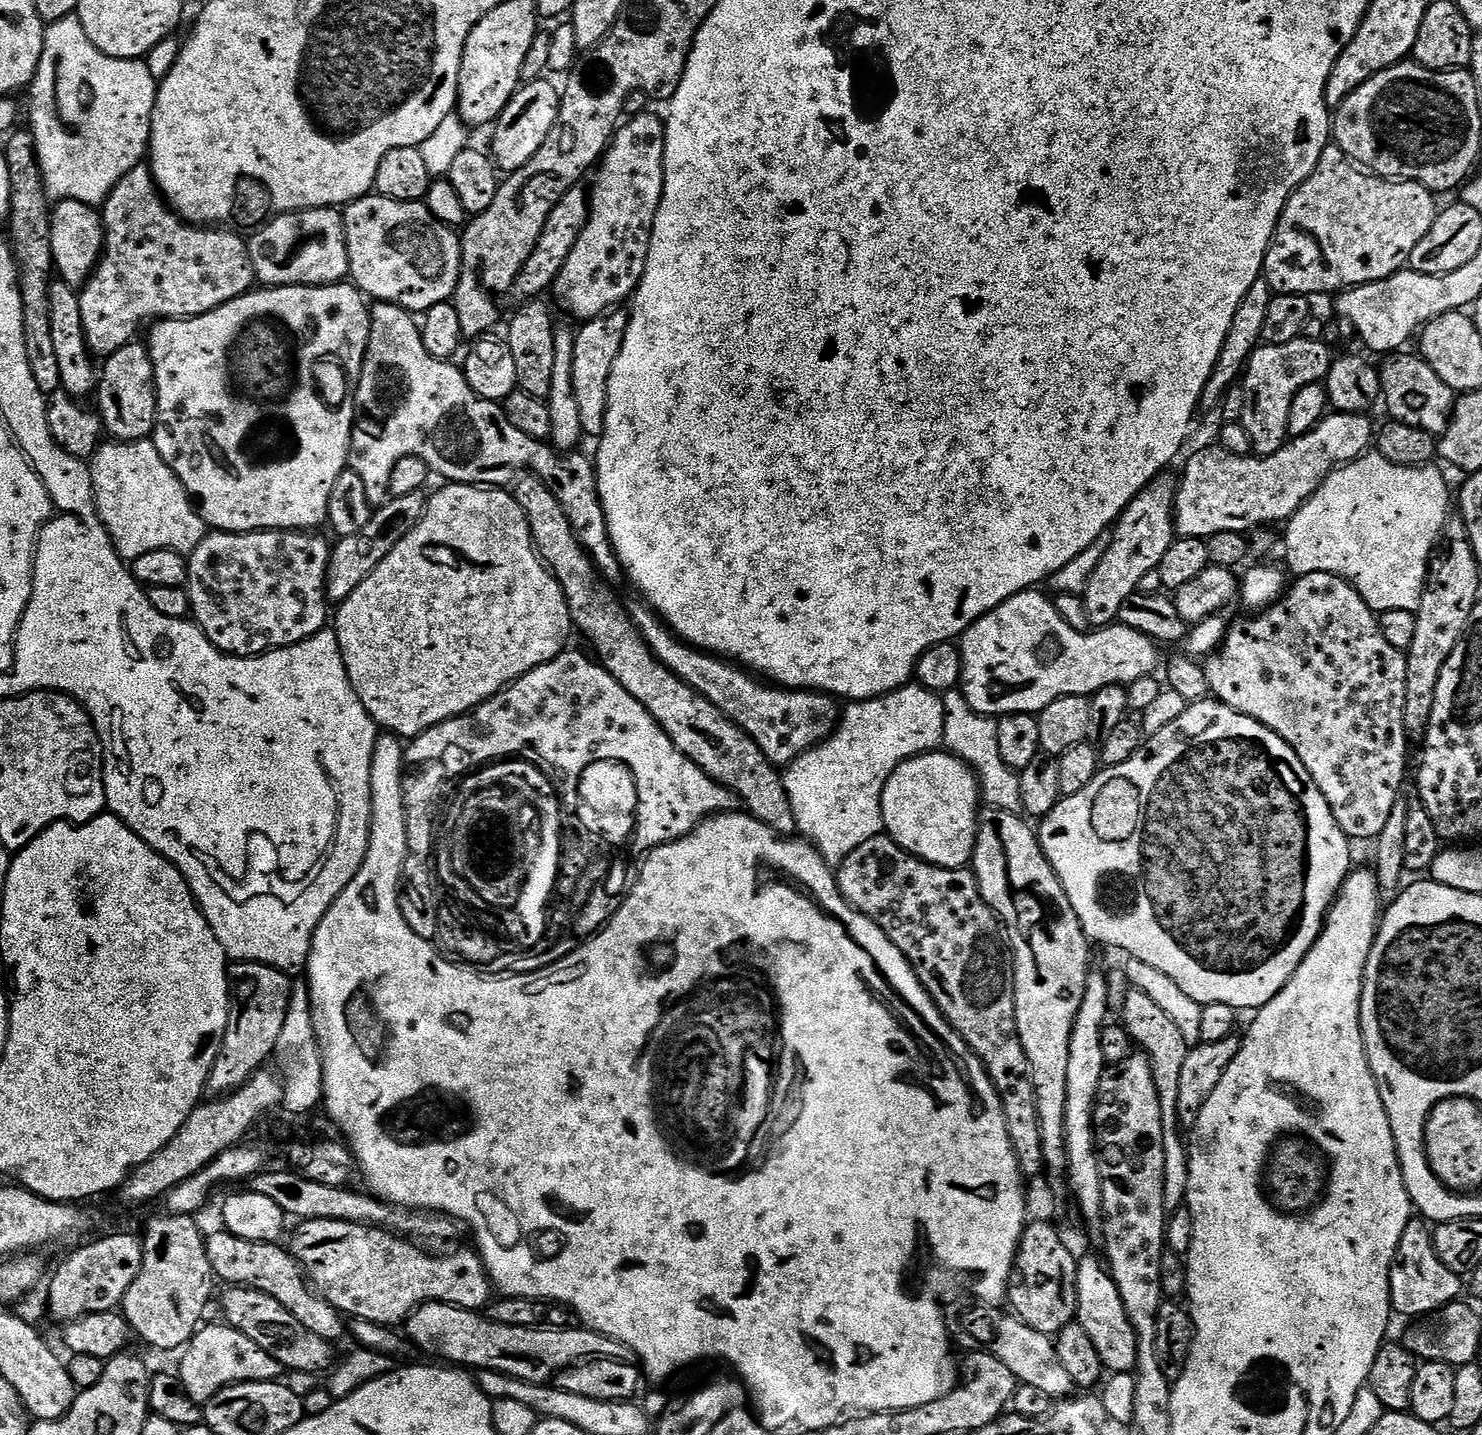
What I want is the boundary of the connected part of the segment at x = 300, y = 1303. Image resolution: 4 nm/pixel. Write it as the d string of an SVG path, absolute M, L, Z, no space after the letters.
M226 1230L219 1231L213 1236L209 1235L206 1240L206 1254L217 1281L225 1280L225 1285L238 1288L262 1290L278 1298L278 1302L282 1302L282 1306L286 1306L286 1310L290 1310L290 1314L294 1314L294 1318L298 1318L306 1330L314 1330L318 1338L339 1342L346 1336L345 1317L334 1306L327 1304L312 1287L304 1269L287 1247L266 1242L246 1242L246 1238L231 1236Z

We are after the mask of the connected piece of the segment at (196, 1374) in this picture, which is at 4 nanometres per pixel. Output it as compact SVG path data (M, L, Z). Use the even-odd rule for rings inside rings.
M223 1322L207 1324L205 1323L188 1341L178 1369L182 1386L186 1386L186 1394L190 1394L190 1398L194 1398L196 1404L207 1404L210 1398L214 1398L214 1394L235 1384L281 1379L282 1369L279 1362L270 1358L270 1354L266 1354L266 1350L262 1350L258 1342L246 1338L246 1334Z

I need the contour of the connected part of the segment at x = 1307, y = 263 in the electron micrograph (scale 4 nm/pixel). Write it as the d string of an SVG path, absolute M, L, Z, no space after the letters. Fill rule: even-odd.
M1329 142L1318 158L1318 166L1292 192L1280 215L1272 244L1264 255L1263 279L1276 294L1299 294L1309 298L1323 292L1339 294L1360 284L1373 284L1390 278L1411 261L1414 246L1430 234L1438 215L1437 197L1426 186L1412 180L1385 180L1361 170L1336 143Z

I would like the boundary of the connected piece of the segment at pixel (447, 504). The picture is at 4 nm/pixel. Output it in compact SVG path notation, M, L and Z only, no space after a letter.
M451 482L443 486L445 488L429 495L426 514L418 524L401 538L378 566L374 567L369 577L334 612L334 631L342 650L342 662L346 666L350 686L354 686L354 694L358 694L362 706L366 706L370 718L377 726L401 738L415 738L455 716L468 716L479 704L485 704L490 697L498 695L503 688L522 678L530 670L560 655L565 651L567 644L564 643L567 642L568 635L573 635L574 632L572 615L560 583L536 553L526 514L512 497L511 491L501 490L496 486Z

